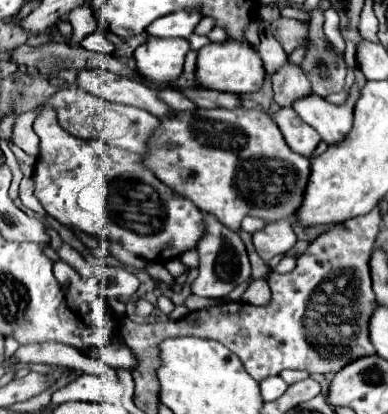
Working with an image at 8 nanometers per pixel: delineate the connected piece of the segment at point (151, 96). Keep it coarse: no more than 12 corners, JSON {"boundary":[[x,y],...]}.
{"boundary":[[103,68],[81,70],[77,84],[107,102],[171,112],[157,90]]}

